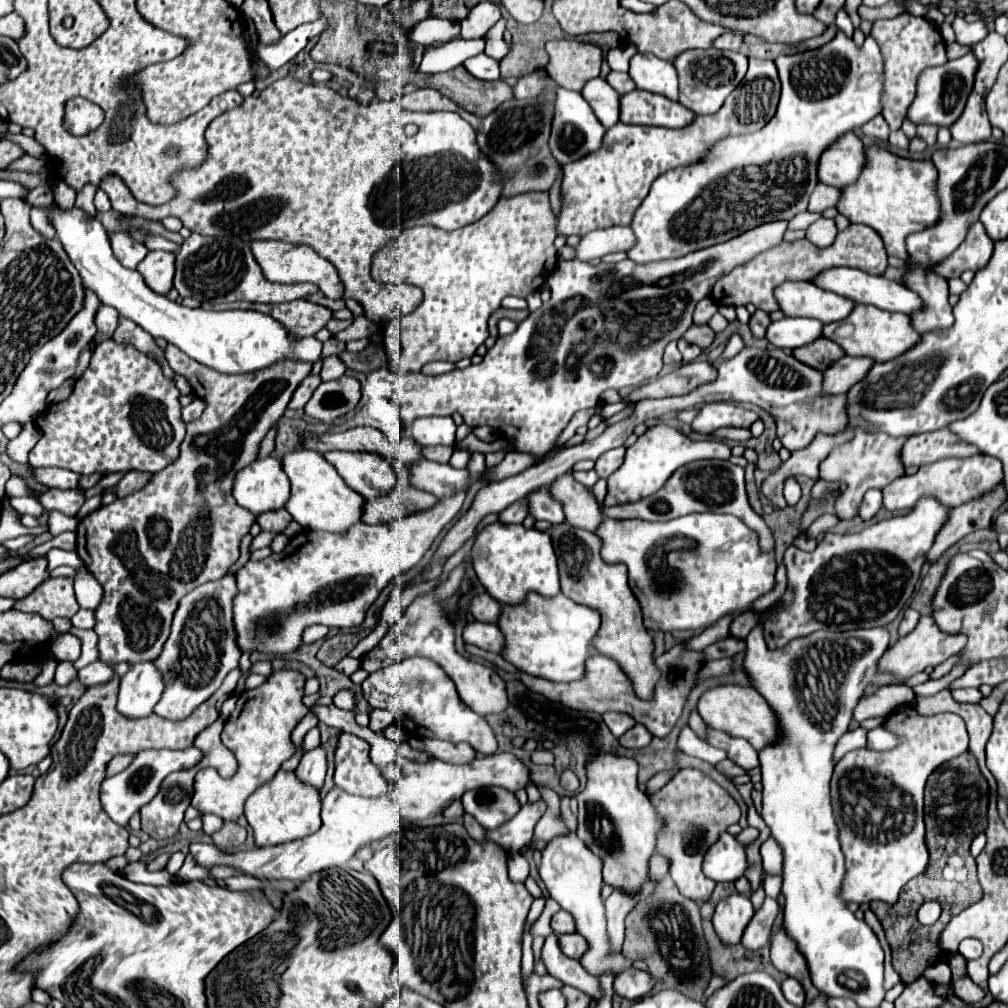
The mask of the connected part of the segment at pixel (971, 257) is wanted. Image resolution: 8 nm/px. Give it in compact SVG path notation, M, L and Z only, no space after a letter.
M974 223L974 225L970 225L968 235L960 243L960 247L946 259L938 261L934 267L928 267L928 271L942 275L944 279L960 277L960 273L966 269L980 271L982 267L988 265L992 251L994 251L994 241L984 231L984 225Z

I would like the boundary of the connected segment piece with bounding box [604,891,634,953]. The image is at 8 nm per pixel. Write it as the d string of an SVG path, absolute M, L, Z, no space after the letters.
M612 891L612 895L604 901L606 905L606 919L608 919L608 941L610 941L610 951L620 953L622 951L622 941L624 941L624 919L632 911L634 905L628 903L626 895L620 891Z

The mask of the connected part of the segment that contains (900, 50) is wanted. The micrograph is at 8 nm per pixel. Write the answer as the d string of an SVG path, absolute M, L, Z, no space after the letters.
M902 13L892 19L874 21L870 37L876 39L876 43L882 49L882 55L886 57L886 99L882 101L884 103L882 115L890 125L890 131L898 131L910 103L916 97L918 75L926 67L944 65L948 61L944 39L932 21L928 21L926 17L914 17L910 13Z

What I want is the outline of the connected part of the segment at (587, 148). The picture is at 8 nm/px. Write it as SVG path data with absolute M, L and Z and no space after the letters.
M558 89L558 101L556 101L556 113L554 113L554 123L552 123L552 135L550 135L550 149L554 157L566 165L572 161L578 161L586 157L588 153L594 153L600 149L602 139L606 135L604 125L598 121L594 115L592 107L588 101L582 97L582 93L568 91L568 89Z

